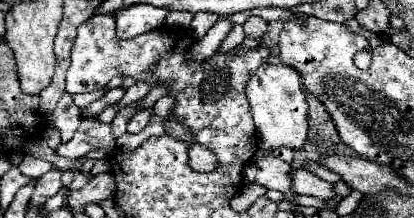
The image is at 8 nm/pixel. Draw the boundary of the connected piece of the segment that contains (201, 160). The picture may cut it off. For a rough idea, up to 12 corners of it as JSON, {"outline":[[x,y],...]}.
{"outline":[[193,144],[189,166],[195,172],[211,172],[219,160],[209,148]]}

